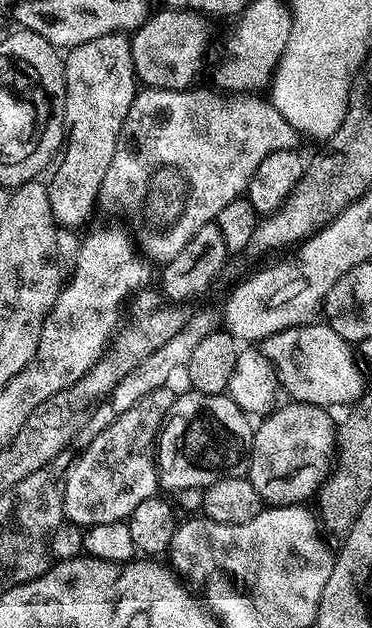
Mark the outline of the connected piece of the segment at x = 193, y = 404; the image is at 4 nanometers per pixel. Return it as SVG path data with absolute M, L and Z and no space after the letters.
M186 390L183 396L175 395L172 410L158 434L159 485L177 494L186 487L203 489L224 478L245 477L250 470L254 429L251 417L236 406L230 395L200 394L193 390Z

